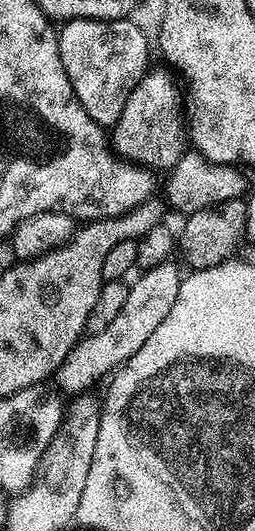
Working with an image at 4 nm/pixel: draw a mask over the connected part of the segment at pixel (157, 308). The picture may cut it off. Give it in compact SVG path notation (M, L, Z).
M161 263L156 265L156 269L142 271L139 279L130 283L128 301L124 301L124 309L120 309L120 314L113 319L112 325L108 325L106 333L87 334L79 339L66 358L65 365L59 367L56 372L56 380L58 379L59 385L70 394L70 397L89 392L93 388L90 386L104 375L109 376L119 365L129 364L140 349L140 345L144 345L144 341L148 341L148 337L156 333L156 325L160 325L164 317L168 317L180 293L184 275L183 272L178 272L176 263Z

